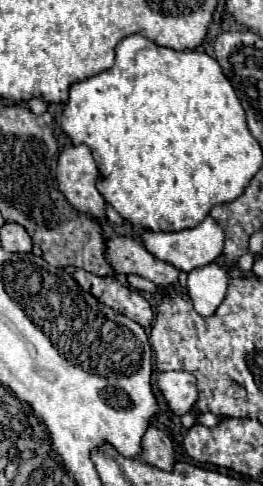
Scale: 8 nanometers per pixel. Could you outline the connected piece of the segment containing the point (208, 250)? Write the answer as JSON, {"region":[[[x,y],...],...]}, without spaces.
{"region":[[[208,216],[202,224],[180,232],[142,232],[142,242],[148,252],[158,258],[196,258],[196,266],[206,266],[222,254],[222,228]]]}

